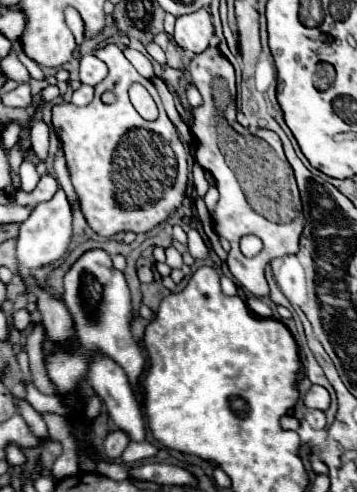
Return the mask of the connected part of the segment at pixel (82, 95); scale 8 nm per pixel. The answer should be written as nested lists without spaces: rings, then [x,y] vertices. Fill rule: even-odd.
[[[82,85],[78,91],[72,95],[74,105],[88,105],[94,99],[94,87],[92,85]]]

